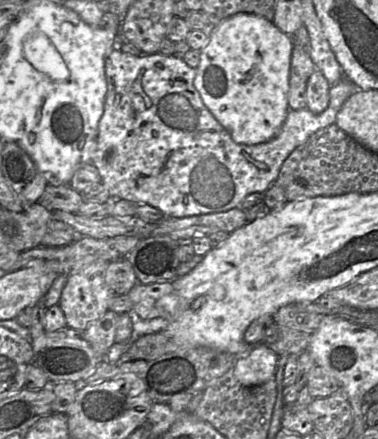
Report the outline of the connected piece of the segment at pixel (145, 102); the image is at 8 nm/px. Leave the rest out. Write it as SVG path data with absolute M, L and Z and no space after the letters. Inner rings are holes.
M117 46L112 49L105 60L105 75L107 80L107 93L104 112L99 121L97 146L93 153L91 164L95 165L104 184L110 193L111 199L124 199L135 204L147 204L159 209L166 217L189 217L211 213L226 212L233 208L239 208L243 199L252 193L265 193L276 181L281 166L286 158L300 145L318 130L329 125L336 124L336 116L346 99L356 91L357 86L346 77L330 87L330 99L327 108L320 114L313 114L307 107L300 110L288 111L287 117L276 137L268 142L256 145L242 145L235 143L230 134L219 124L211 112L204 105L197 89L194 86L196 69L188 66L183 59L165 56L160 53L143 54L133 56L122 52Z

